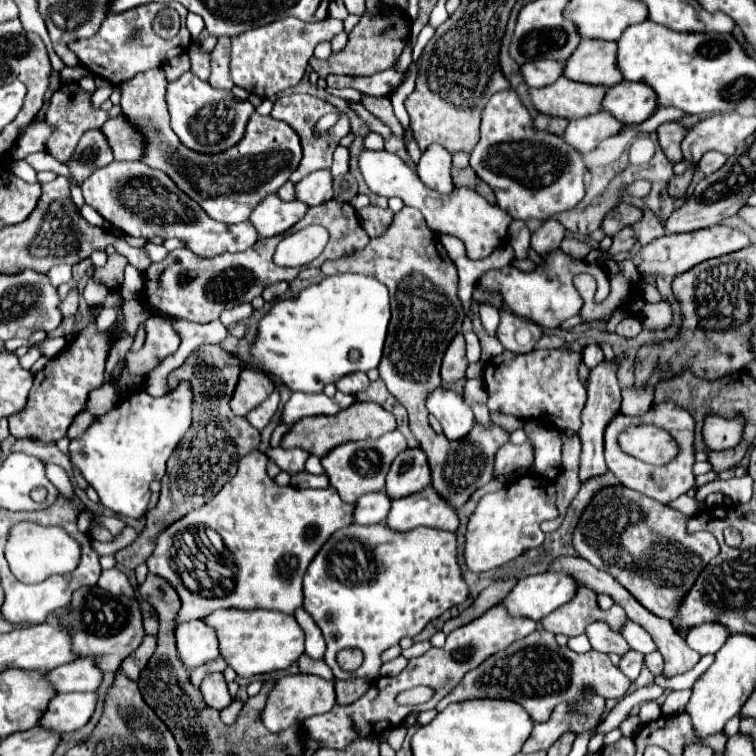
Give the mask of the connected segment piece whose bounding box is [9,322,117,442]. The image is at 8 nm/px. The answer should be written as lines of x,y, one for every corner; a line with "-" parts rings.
91,322
87,328
79,330
79,334
63,348
63,352
59,352
51,362
47,362
43,370
35,374
27,406
19,414
9,416
11,434
17,438
35,436
39,442
57,442
65,438
73,418
79,412
87,410
89,392
103,384
105,380
103,366
115,340
117,340
115,326
99,332
97,324

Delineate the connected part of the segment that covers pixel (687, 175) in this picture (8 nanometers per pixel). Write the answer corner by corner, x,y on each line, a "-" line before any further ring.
691,164
681,176
673,176
673,178
671,178
671,182
669,182
669,194
671,194
671,196
681,198
681,196
685,194
687,186
689,186
691,180
693,180
693,172
695,172
695,168
697,168
697,164

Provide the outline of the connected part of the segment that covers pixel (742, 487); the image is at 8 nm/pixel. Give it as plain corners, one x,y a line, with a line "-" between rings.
749,475
731,478
731,480
715,480
715,482
699,488
695,498
697,500
705,500
705,496
715,492
715,490
721,490
723,494
733,498
735,504
745,504
751,498
751,492
753,492
753,480
751,480

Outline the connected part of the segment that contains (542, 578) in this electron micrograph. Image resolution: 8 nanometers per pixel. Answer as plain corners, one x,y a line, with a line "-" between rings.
543,572
521,578
517,586
503,600
511,616
525,616
541,620
555,608
569,602
579,588
579,582
571,574

